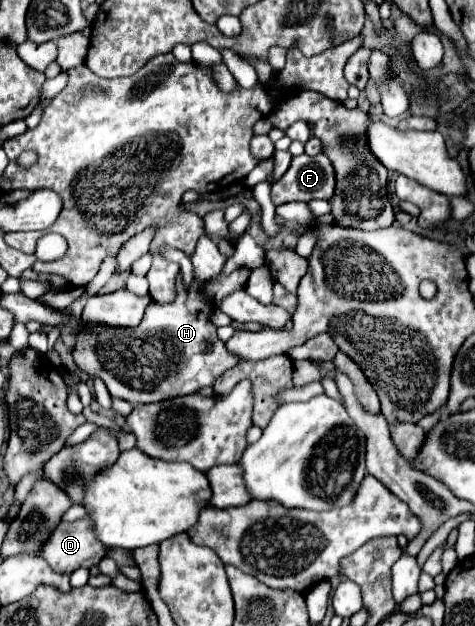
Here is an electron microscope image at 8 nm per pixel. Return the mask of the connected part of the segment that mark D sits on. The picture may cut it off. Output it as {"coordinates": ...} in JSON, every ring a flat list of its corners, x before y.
{"coordinates":[[81,519,75,523,61,521,39,551,55,573,73,573,79,567,93,567,105,557,105,547,95,541,91,521]]}

